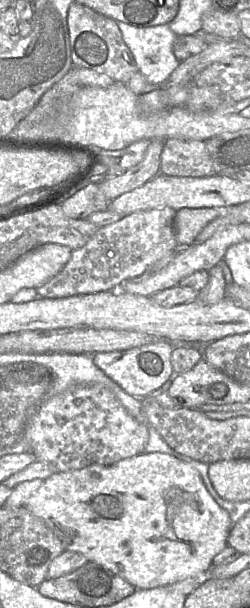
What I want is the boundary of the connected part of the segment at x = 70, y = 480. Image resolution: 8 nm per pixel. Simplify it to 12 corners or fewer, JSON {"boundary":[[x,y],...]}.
{"boundary":[[165,453],[57,472],[26,502],[134,585],[202,578],[232,522]]}

